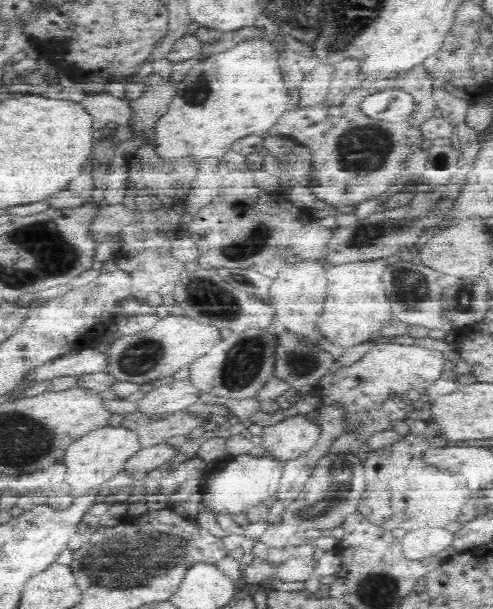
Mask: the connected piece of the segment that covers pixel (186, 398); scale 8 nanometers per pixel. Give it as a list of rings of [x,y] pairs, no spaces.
[[[189,380],[173,381],[167,385],[155,387],[145,393],[135,403],[137,413],[159,420],[169,415],[185,411],[188,406],[197,403],[200,392]]]

